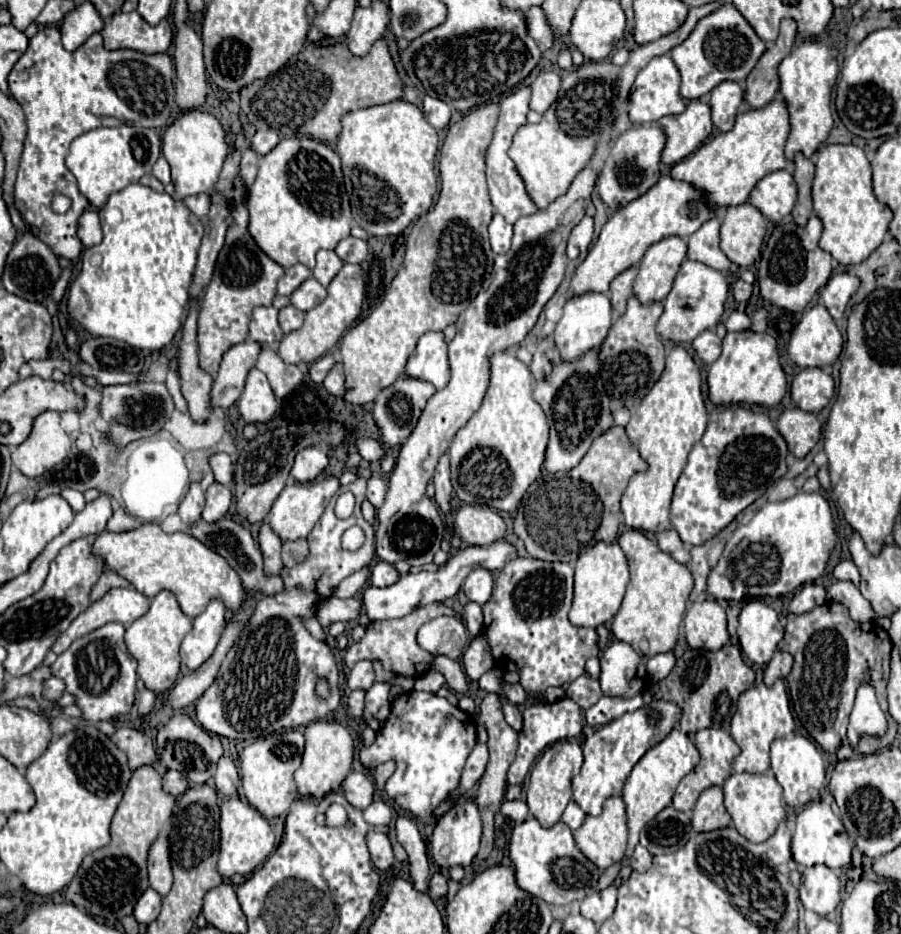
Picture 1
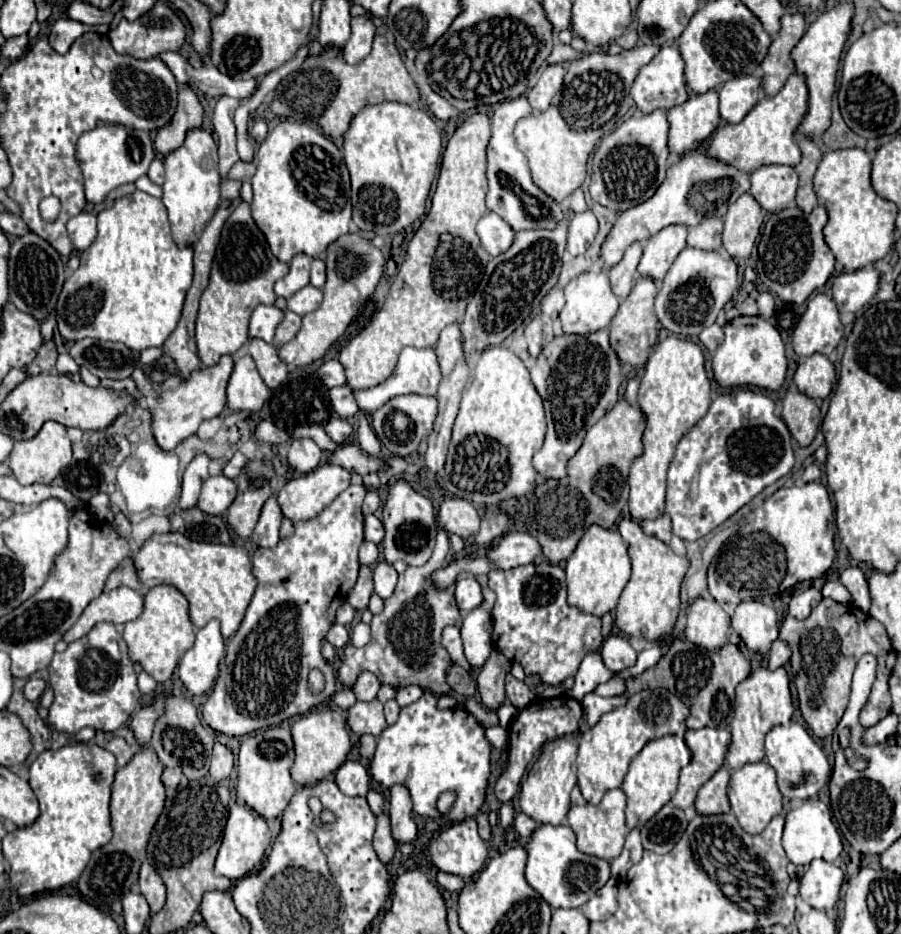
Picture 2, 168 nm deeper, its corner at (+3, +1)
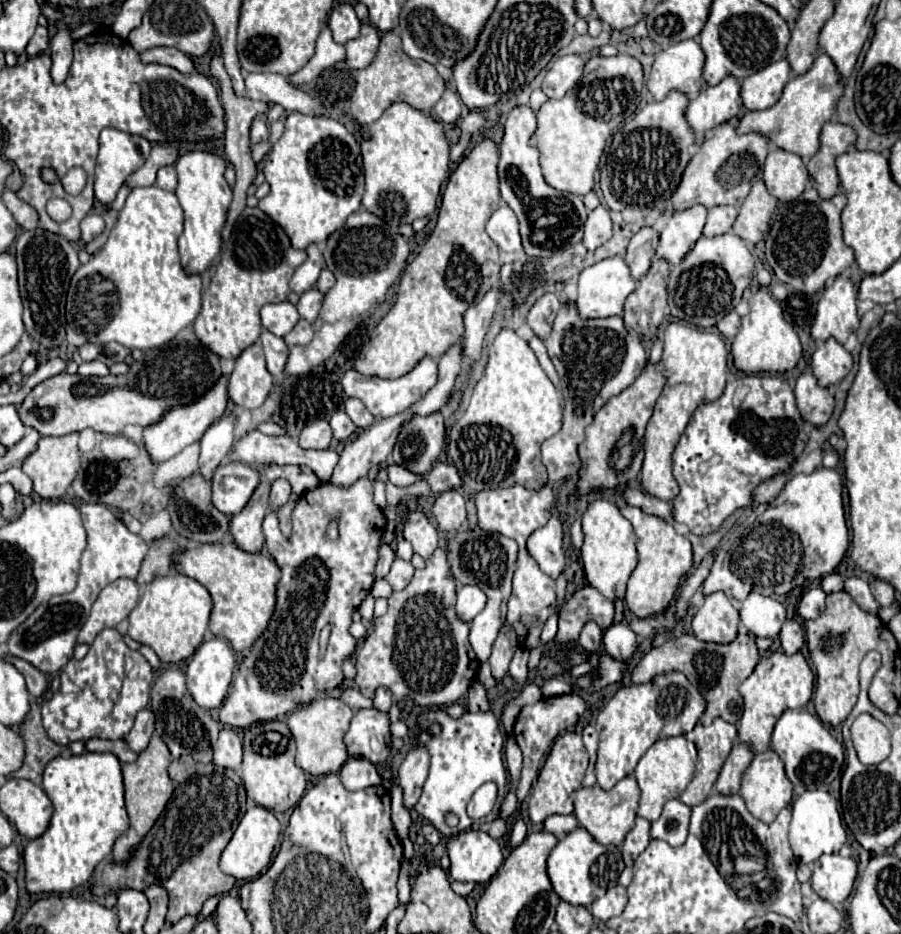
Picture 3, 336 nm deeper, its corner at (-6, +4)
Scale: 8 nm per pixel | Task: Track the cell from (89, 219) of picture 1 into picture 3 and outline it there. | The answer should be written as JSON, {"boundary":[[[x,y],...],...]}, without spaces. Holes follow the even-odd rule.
{"boundary":[[[89,212],[83,220],[81,220],[81,240],[87,244],[91,240],[95,240],[105,228],[105,222],[103,222],[103,216],[95,214],[95,212]]]}

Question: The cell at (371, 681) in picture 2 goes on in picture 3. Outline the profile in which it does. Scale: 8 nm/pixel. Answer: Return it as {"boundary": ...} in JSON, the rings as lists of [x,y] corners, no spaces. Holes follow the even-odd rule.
{"boundary":[[[381,686],[381,690],[377,690],[377,694],[375,694],[375,698],[373,698],[373,706],[375,706],[377,710],[389,712],[389,708],[391,708],[391,690],[385,690],[385,688]]]}

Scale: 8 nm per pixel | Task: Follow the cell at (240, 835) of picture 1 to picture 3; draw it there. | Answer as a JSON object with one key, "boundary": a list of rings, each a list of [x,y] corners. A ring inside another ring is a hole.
{"boundary":[[[253,806],[245,812],[245,816],[241,818],[231,842],[227,844],[227,848],[221,854],[221,870],[225,874],[235,876],[237,880],[253,880],[255,876],[261,874],[263,868],[269,866],[271,856],[273,856],[273,848],[279,840],[281,834],[281,824],[279,820],[273,816],[271,810],[263,808],[263,806]]]}

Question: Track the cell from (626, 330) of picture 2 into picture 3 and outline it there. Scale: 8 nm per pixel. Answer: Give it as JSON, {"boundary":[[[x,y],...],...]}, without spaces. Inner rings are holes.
{"boundary":[[[661,258],[653,260],[649,272],[639,280],[635,292],[625,300],[623,322],[643,340],[653,340],[657,336],[659,324],[665,318],[667,276],[669,264]]]}

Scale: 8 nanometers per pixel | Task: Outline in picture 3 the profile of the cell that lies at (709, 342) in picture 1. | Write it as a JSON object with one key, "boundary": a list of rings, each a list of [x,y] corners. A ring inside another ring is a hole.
{"boundary":[[[729,312],[729,314],[717,324],[717,330],[719,330],[725,338],[733,338],[733,336],[739,332],[739,316],[737,316],[737,312]]]}

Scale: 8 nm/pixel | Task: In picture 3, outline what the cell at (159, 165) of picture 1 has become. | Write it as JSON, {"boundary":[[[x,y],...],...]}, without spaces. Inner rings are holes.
{"boundary":[[[165,166],[157,172],[157,186],[169,192],[175,192],[177,188],[177,172],[173,166]]]}

